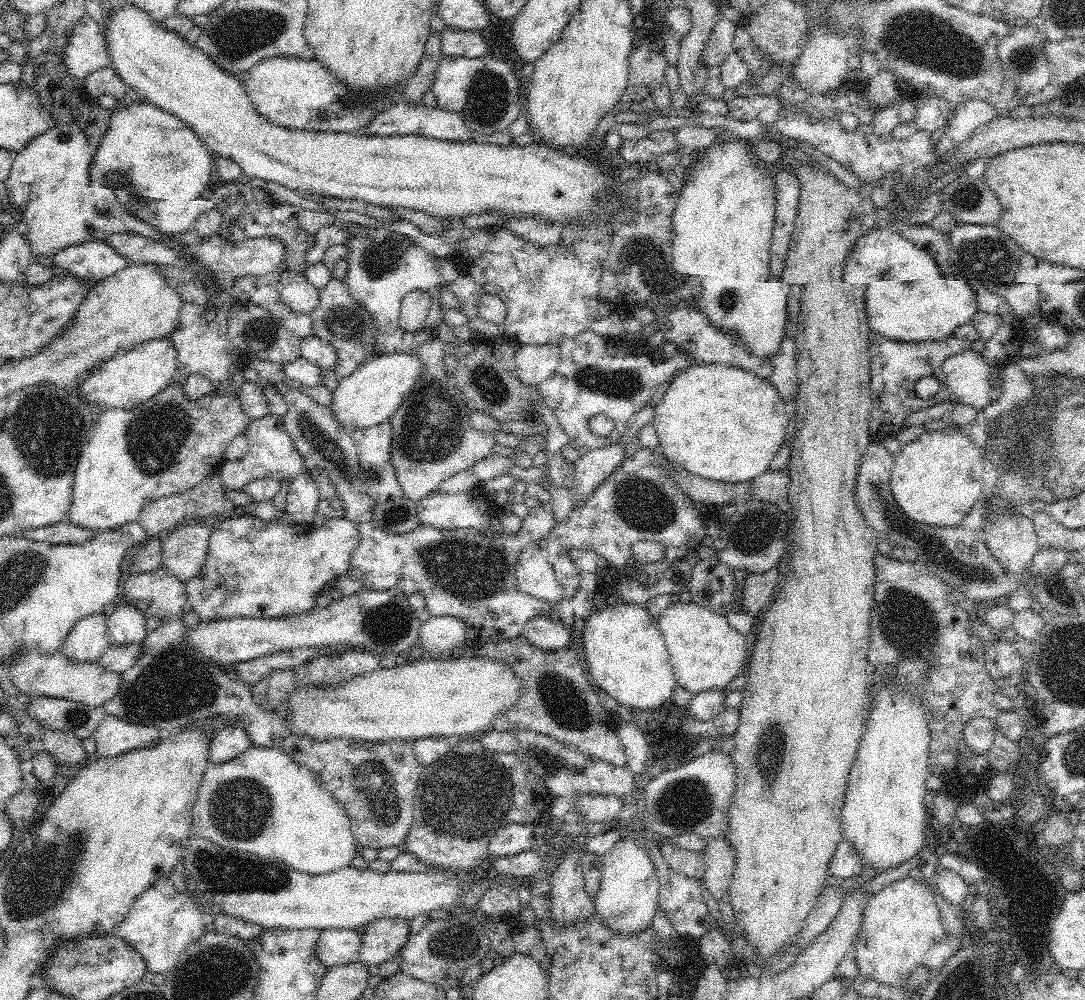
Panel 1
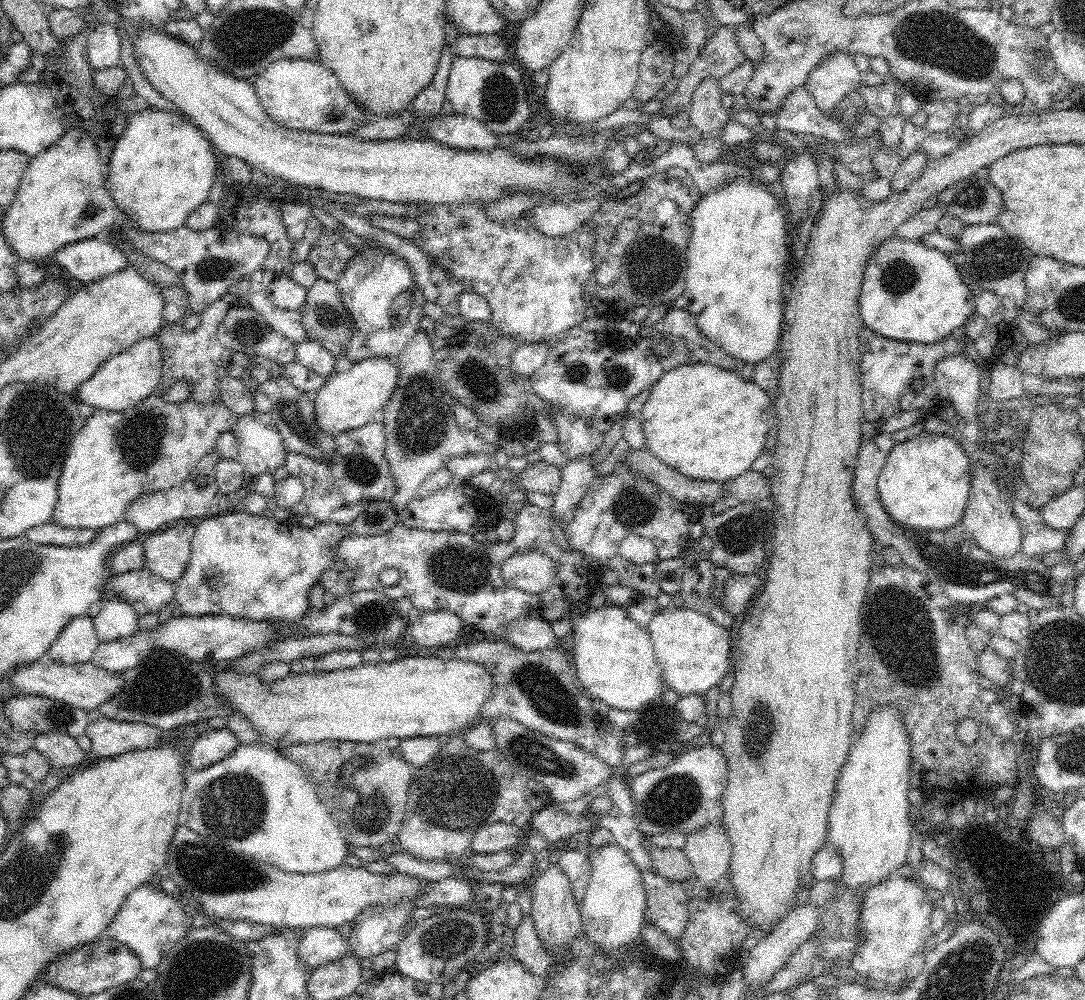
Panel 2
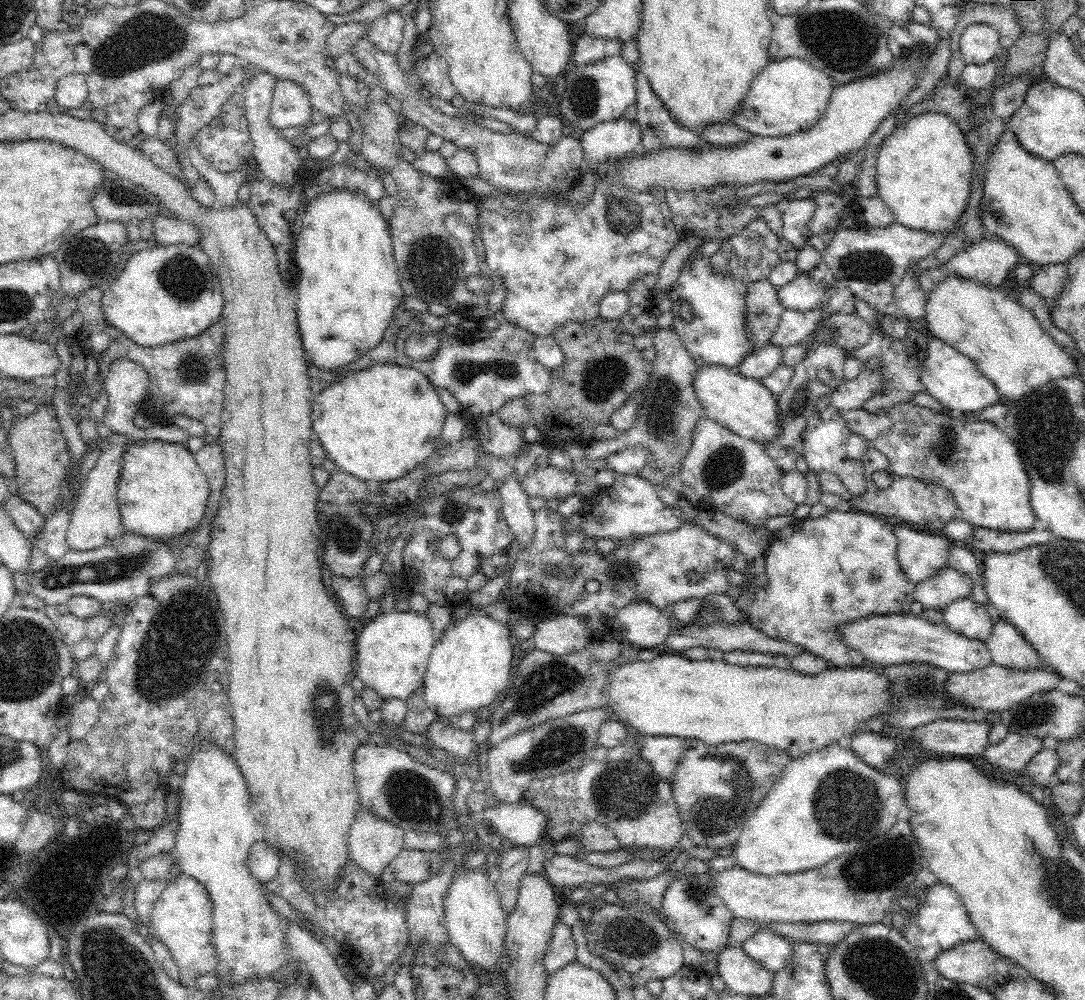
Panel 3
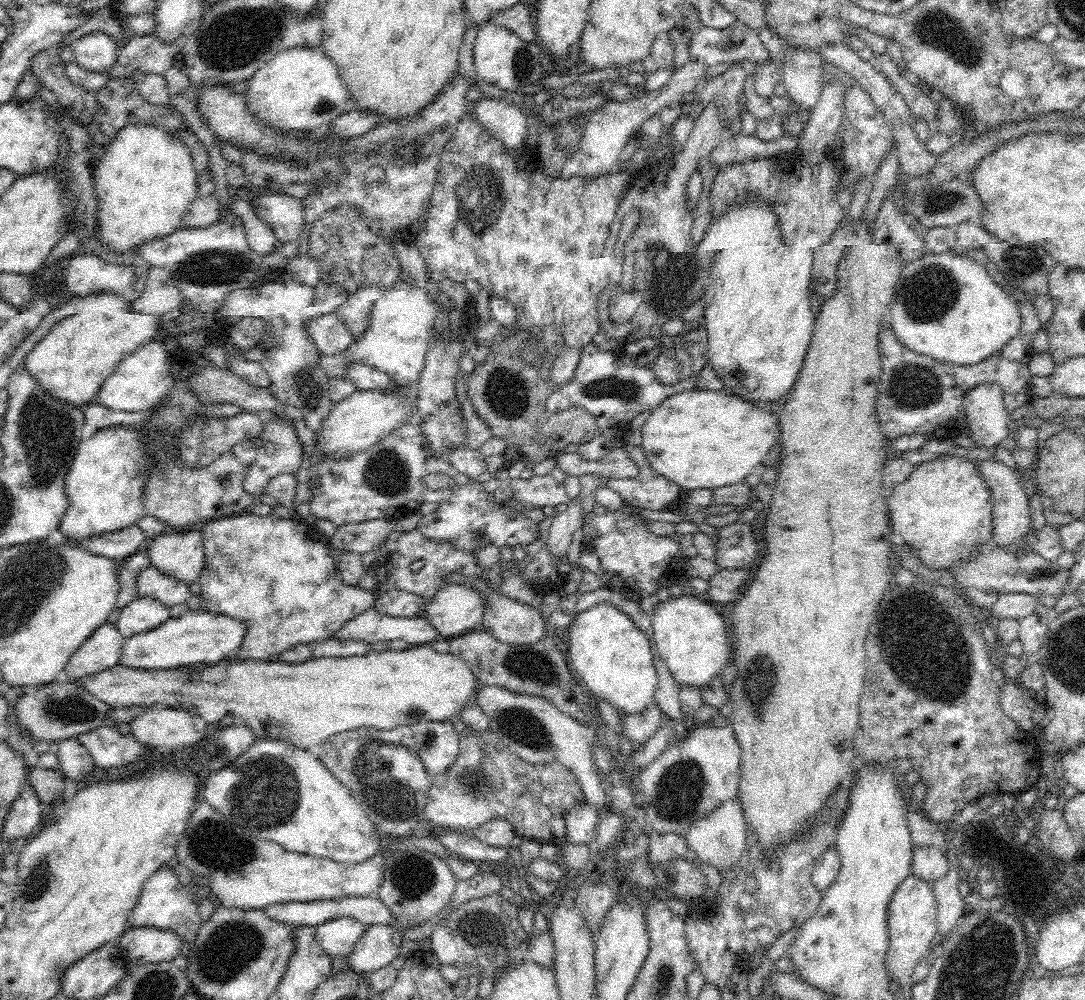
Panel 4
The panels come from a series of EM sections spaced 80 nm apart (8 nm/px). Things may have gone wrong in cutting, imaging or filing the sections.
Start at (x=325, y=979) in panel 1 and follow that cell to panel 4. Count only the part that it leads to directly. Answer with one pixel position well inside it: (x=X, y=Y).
(x=381, y=943)

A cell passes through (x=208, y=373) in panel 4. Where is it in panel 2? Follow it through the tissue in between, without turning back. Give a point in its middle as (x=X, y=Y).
(x=239, y=398)

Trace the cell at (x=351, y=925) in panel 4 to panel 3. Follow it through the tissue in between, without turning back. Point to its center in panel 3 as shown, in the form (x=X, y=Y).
(x=771, y=950)

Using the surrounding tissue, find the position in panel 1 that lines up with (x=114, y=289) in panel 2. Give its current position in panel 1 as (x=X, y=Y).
(x=126, y=290)

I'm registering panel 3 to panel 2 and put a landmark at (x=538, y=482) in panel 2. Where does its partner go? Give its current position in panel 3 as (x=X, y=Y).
(x=546, y=482)

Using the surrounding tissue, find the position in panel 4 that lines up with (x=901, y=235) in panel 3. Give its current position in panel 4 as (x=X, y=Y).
(x=169, y=240)

